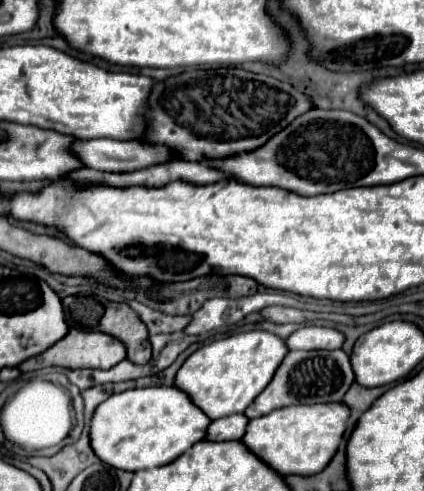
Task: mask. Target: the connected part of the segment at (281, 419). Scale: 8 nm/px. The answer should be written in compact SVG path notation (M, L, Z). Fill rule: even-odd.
M344 402L312 404L312 406L288 406L274 410L266 416L248 422L248 430L242 436L244 444L256 452L278 474L318 474L338 452L342 436L348 428L350 408Z

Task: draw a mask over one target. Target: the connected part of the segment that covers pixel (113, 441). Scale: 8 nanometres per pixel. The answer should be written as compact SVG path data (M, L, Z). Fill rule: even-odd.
M176 386L134 388L112 394L96 408L90 428L90 442L98 458L114 468L138 472L164 466L204 440L212 420L196 408L186 392Z

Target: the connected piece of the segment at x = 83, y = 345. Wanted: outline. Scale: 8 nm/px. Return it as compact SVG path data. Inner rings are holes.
M70 328L68 334L58 340L54 346L50 346L46 352L34 356L34 358L28 358L26 362L22 362L18 366L20 372L32 372L32 370L38 370L38 368L44 368L44 366L64 366L64 368L102 368L102 370L108 370L112 366L116 366L116 362L124 360L126 358L126 346L112 338L110 334L104 334L104 332L98 332L98 330L78 330L78 328Z

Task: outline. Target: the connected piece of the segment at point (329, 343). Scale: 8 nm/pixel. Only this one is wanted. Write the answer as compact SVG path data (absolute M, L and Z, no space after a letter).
M304 326L286 338L290 350L336 350L342 348L346 336L336 328Z

